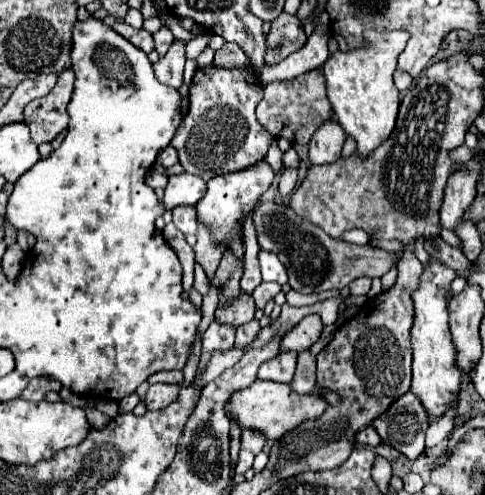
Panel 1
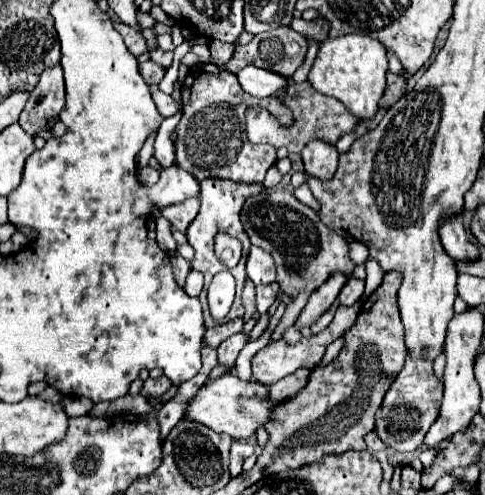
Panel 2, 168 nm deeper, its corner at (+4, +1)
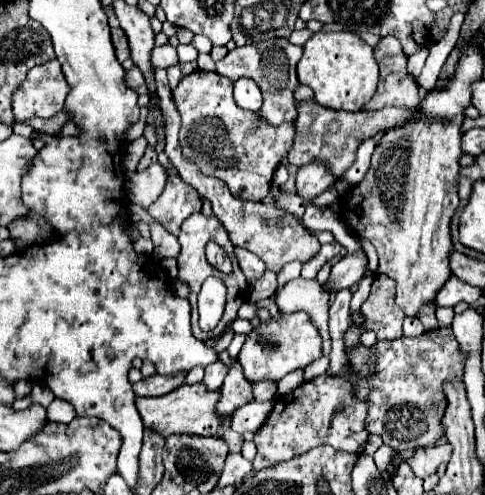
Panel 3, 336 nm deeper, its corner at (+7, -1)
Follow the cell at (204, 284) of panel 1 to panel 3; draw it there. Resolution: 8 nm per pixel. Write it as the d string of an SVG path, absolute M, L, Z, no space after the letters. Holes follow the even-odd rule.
M150 223L152 241L154 241L154 253L158 257L178 257L180 255L180 243L178 239L168 233L160 223Z

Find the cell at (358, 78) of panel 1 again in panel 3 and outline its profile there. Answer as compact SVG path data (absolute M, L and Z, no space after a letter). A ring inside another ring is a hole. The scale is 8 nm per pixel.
M350 31L314 33L306 41L304 55L298 61L298 81L308 85L314 91L314 99L324 107L360 111L378 87L378 63L374 59L374 49Z

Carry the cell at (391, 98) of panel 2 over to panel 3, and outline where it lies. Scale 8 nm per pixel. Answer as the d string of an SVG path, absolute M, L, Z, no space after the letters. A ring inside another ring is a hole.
M380 39L374 55L380 65L380 83L374 97L364 105L364 109L376 111L384 107L416 107L416 103L420 103L418 83L408 77L404 51L398 39Z

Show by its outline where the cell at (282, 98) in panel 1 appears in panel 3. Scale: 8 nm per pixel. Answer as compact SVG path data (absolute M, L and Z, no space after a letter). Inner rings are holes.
M306 99L306 101L296 101L296 137L294 137L294 145L292 151L288 151L288 163L302 167L310 161L324 161L330 171L336 177L342 177L342 173L352 165L354 161L354 153L356 147L360 145L362 139L374 137L376 133L384 133L400 123L404 123L408 119L408 109L406 107L384 107L380 111L336 111L336 109L328 109L328 107L320 107L314 99Z

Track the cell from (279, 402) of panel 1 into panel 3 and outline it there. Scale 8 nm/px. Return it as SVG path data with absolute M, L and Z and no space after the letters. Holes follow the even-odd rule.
M204 383L196 385L182 385L176 391L162 395L162 397L138 397L136 407L144 419L146 427L160 431L162 435L172 433L186 433L186 435L216 435L222 429L224 417L216 411L216 403L220 401L220 391L208 391Z

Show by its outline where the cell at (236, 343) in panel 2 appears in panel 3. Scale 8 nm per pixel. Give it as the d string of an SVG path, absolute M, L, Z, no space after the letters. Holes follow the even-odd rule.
M216 361L216 363L210 363L206 367L206 375L204 375L204 385L210 389L210 391L216 391L222 387L224 383L224 377L228 373L228 365L224 361Z

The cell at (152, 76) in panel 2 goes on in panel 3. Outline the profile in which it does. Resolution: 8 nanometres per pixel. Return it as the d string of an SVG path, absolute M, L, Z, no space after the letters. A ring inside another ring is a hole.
M132 67L132 69L126 71L126 83L128 83L128 87L132 87L138 93L148 93L146 79L144 79L144 75L142 75L142 71L138 67Z

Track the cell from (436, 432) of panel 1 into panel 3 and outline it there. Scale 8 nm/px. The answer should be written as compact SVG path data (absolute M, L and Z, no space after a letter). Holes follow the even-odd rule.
M428 303L420 310L420 321L422 322L426 331L435 330L438 328L438 321L435 316L435 303Z

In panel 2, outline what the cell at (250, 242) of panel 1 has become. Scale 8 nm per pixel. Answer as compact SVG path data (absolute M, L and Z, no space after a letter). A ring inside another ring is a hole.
M249 279L243 289L243 305L245 305L245 321L247 321L255 313L255 285L251 285Z

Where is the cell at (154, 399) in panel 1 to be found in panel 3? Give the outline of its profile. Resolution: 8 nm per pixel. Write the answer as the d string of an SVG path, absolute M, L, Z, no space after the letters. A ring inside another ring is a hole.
M184 373L176 375L176 377L166 377L166 375L152 375L146 377L138 383L134 383L134 393L138 397L160 397L166 395L170 391L174 391L176 387L180 387L184 383Z

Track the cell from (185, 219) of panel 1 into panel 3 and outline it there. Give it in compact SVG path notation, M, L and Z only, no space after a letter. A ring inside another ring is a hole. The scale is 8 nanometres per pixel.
M170 175L164 193L150 205L148 213L172 235L178 235L184 219L200 211L200 207L202 199L196 195L196 191L192 191L192 187L188 187L188 183L184 183L178 175Z

